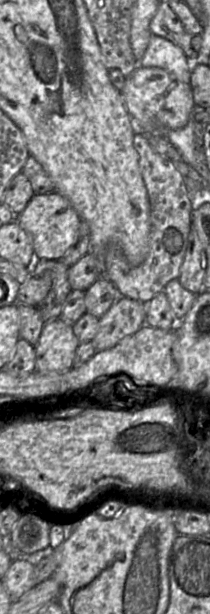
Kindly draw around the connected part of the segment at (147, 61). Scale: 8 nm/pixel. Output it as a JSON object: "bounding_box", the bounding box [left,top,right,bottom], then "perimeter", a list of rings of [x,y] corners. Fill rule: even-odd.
{"bounding_box":[138,34,192,83],"perimeter":[[[152,34],[138,66],[164,69],[173,73],[183,83],[189,83],[192,64],[181,48],[163,37]]]}

